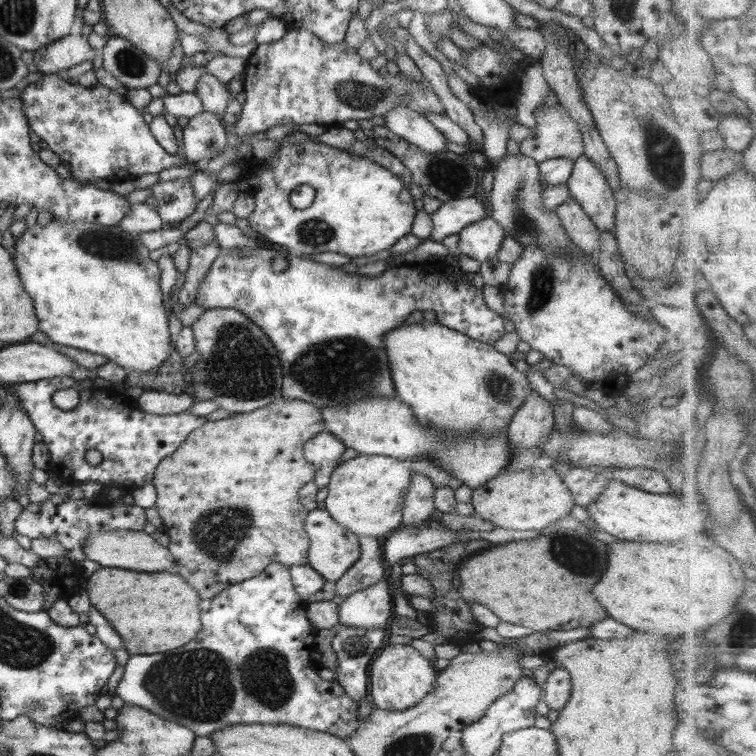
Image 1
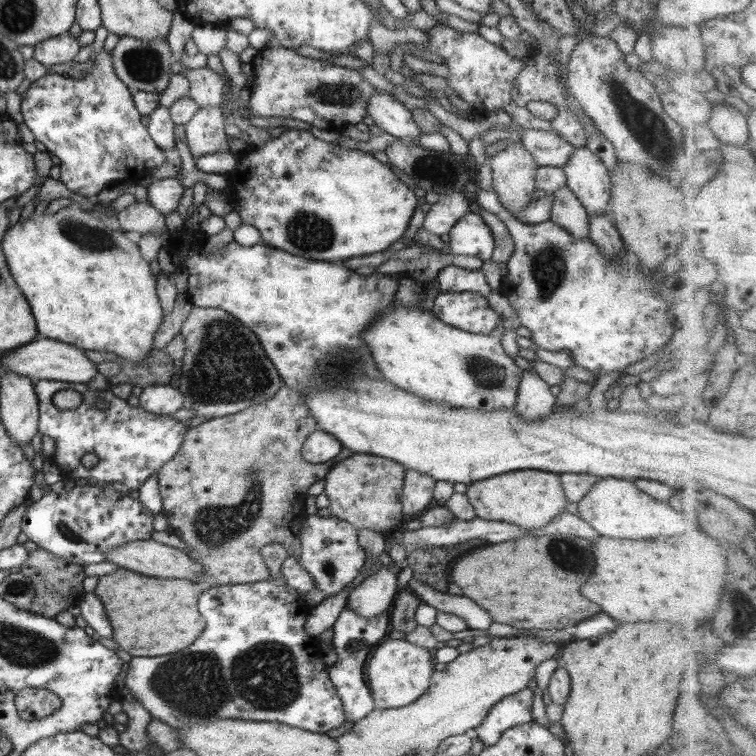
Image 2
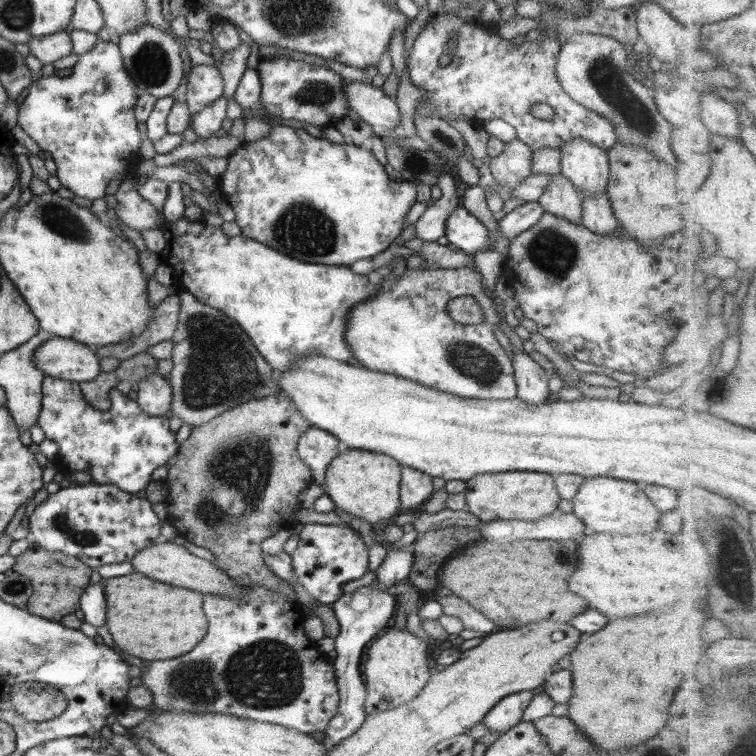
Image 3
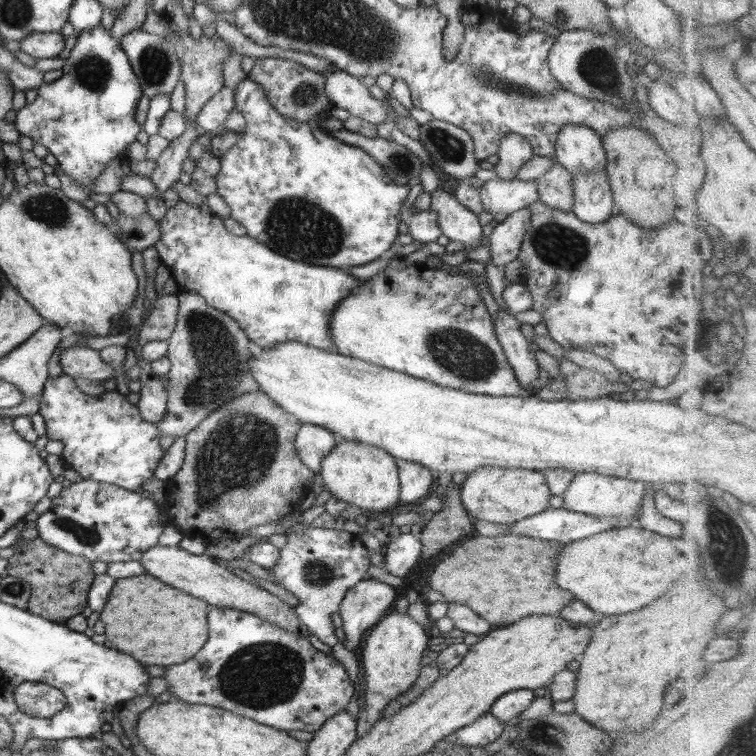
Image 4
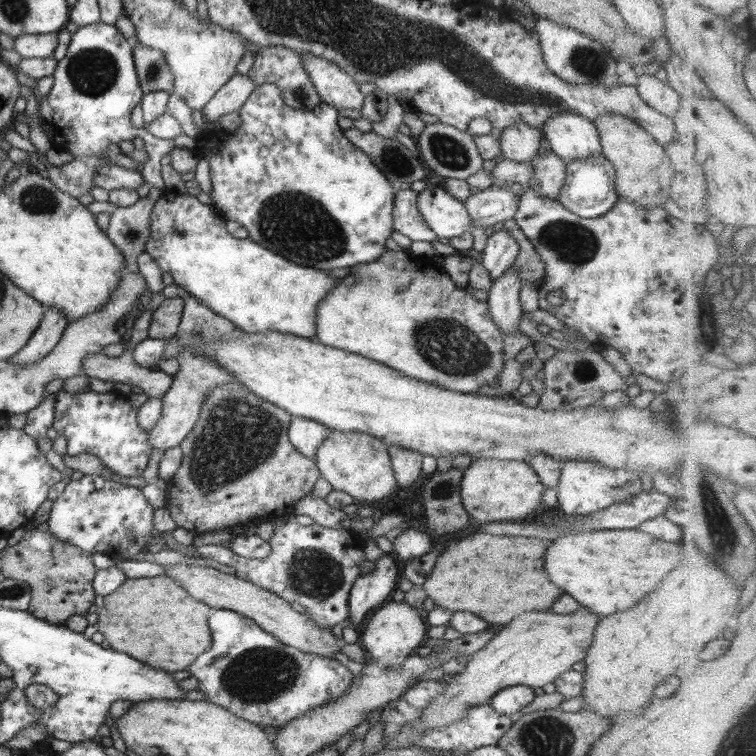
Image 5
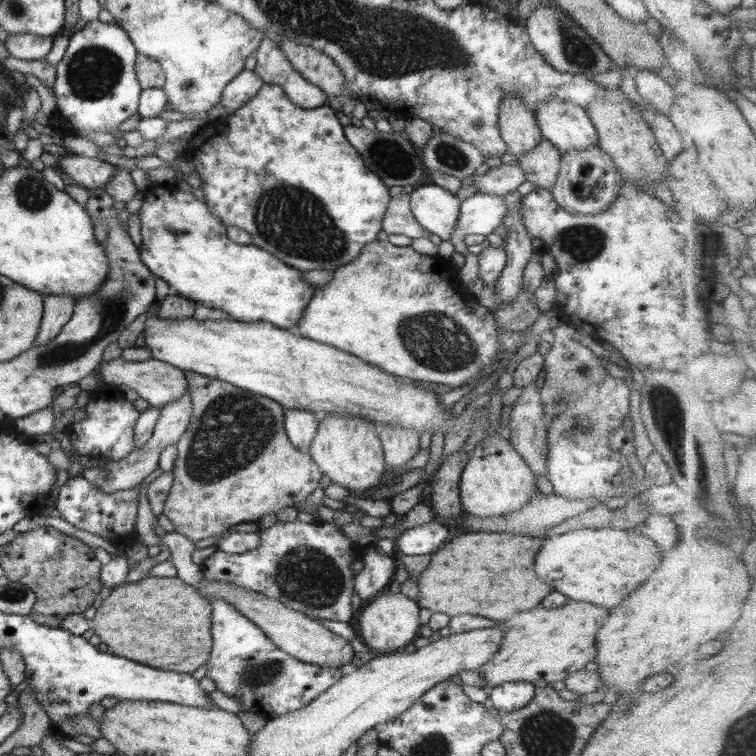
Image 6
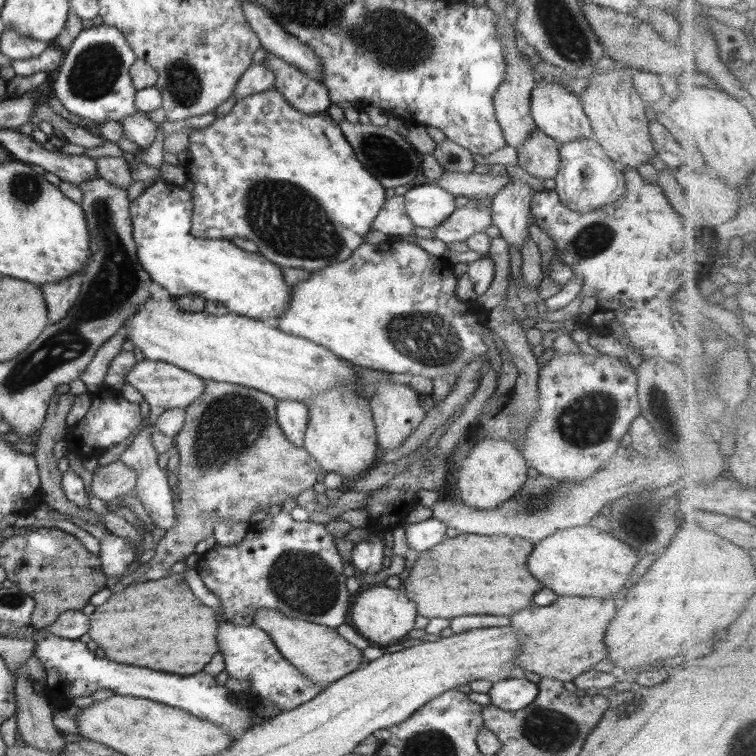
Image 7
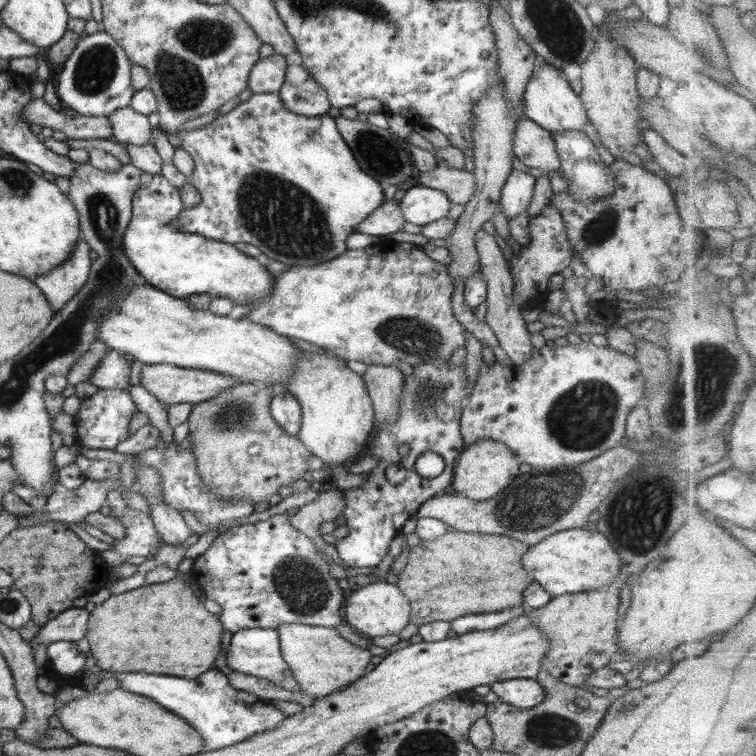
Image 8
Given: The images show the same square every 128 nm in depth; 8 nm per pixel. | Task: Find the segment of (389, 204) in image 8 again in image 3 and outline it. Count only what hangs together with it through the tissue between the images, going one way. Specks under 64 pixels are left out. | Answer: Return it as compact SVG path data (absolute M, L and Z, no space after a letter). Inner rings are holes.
M442 171L438 174L438 187L441 196L425 210L415 222L416 237L428 242L436 242L440 236L446 234L446 219L458 207L458 190L450 172Z

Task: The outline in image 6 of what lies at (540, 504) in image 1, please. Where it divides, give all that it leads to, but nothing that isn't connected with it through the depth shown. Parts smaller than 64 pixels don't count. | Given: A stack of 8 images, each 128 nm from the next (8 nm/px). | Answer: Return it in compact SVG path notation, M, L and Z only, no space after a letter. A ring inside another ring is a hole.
M492 434L478 443L469 456L459 481L461 508L480 518L508 514L524 507L536 495L536 476L529 464L504 437Z

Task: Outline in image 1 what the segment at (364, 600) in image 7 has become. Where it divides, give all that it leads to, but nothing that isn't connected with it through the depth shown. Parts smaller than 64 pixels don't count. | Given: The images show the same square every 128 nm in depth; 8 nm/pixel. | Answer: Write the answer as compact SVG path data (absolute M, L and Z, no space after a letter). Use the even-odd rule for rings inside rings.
M394 644L384 650L370 664L370 696L374 706L382 710L403 711L422 701L434 688L438 670L430 660L412 645Z

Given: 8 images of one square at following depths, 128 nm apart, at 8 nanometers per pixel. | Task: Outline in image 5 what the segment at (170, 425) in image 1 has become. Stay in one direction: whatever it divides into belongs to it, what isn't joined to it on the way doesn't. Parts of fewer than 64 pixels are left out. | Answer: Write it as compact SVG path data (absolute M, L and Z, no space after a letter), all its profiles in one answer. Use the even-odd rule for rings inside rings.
M60 390L56 392L55 418L52 426L58 434L64 434L67 444L67 453L76 456L82 453L90 453L102 460L102 463L117 476L125 478L127 481L141 477L148 466L150 455L149 431L142 430L137 420L137 411L132 408L127 398L118 398L116 394L98 394L98 392L88 390L86 392L66 392Z

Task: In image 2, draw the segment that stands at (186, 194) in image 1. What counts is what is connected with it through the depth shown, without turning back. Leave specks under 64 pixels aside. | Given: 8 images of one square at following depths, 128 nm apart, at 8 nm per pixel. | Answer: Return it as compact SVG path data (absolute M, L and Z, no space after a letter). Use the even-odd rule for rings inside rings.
M180 178L153 179L147 188L148 202L162 214L170 214L178 210L179 201L184 192L184 184Z

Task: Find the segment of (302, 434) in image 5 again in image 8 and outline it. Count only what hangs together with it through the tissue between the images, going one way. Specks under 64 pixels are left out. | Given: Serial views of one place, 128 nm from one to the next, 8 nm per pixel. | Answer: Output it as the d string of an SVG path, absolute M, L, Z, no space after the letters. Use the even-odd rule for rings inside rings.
M276 392L269 412L288 435L298 436L302 426L302 410L300 404L288 392Z

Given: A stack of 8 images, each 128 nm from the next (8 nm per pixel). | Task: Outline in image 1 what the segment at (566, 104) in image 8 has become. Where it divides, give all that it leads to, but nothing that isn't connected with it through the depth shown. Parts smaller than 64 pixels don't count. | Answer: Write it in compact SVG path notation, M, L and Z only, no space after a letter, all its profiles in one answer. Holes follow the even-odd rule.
M586 155L574 161L568 190L599 231L610 231L616 220L616 199L600 167Z

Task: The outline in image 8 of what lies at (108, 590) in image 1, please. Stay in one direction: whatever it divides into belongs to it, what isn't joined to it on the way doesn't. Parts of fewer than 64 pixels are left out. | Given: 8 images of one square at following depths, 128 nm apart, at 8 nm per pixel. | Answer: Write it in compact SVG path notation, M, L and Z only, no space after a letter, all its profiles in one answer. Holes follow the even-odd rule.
M189 566L182 568L177 571L177 576L174 580L164 583L156 584L145 584L136 589L110 595L110 597L104 600L101 604L95 606L94 610L89 614L89 619L86 621L86 626L88 631L86 633L86 640L90 644L90 652L92 656L96 658L95 666L102 668L102 670L108 670L108 672L148 672L148 674L170 674L170 676L186 676L188 680L194 680L194 676L200 676L203 672L212 669L215 666L214 661L218 658L218 653L220 652L220 645L222 642L222 632L225 628L214 614L210 614L204 604L198 600L198 597L194 595L190 582L184 580L184 575L190 574Z

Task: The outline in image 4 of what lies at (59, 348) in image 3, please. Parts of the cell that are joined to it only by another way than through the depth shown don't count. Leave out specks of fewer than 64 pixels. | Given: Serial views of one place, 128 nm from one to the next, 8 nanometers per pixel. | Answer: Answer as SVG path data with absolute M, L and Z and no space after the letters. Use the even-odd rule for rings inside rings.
M84 345L73 346L60 354L62 375L74 378L86 378L87 380L122 379L125 375L122 368L116 370L96 350L91 350Z

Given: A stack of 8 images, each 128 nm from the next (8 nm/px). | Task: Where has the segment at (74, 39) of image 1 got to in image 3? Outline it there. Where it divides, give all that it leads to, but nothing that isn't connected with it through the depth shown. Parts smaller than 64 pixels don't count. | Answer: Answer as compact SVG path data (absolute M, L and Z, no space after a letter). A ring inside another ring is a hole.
M66 31L30 39L30 54L36 56L43 64L52 64L63 56L72 54L72 40Z

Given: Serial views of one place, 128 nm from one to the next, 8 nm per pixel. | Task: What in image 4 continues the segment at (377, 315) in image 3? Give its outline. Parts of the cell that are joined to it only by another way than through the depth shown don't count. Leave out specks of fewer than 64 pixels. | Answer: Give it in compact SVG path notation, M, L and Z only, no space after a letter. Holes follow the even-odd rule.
M394 256L386 269L362 281L330 317L330 338L334 352L366 363L402 372L431 384L484 396L528 396L530 392L517 382L513 369L505 358L503 347L497 340L492 318L480 296L474 280L446 270L425 265L402 264Z

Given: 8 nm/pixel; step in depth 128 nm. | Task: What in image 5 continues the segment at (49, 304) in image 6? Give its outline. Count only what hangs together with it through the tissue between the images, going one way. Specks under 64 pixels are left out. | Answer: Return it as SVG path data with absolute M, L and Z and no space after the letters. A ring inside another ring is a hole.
M45 307L42 322L30 337L30 341L16 355L11 356L6 363L14 366L27 366L48 355L61 340L68 326L66 315L58 307Z

